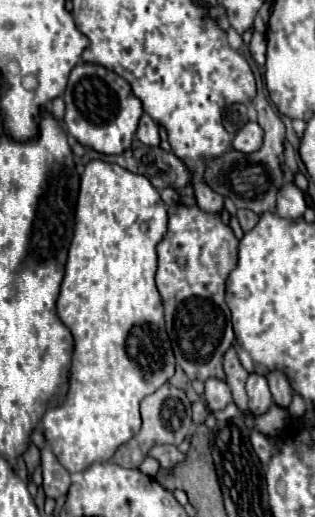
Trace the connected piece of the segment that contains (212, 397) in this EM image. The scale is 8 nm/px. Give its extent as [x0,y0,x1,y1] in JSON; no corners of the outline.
[204,378,232,410]

